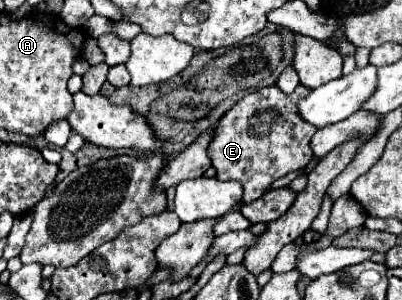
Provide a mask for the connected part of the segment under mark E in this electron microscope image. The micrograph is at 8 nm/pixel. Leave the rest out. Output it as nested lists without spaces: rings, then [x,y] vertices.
[[[275,85],[263,87],[245,95],[219,119],[209,145],[209,157],[217,169],[217,179],[235,179],[243,185],[243,203],[253,203],[271,189],[275,179],[305,169],[313,159],[309,141],[317,129],[305,123],[297,113],[297,103],[307,93],[309,89],[303,85],[299,85],[291,95],[281,93]]]

